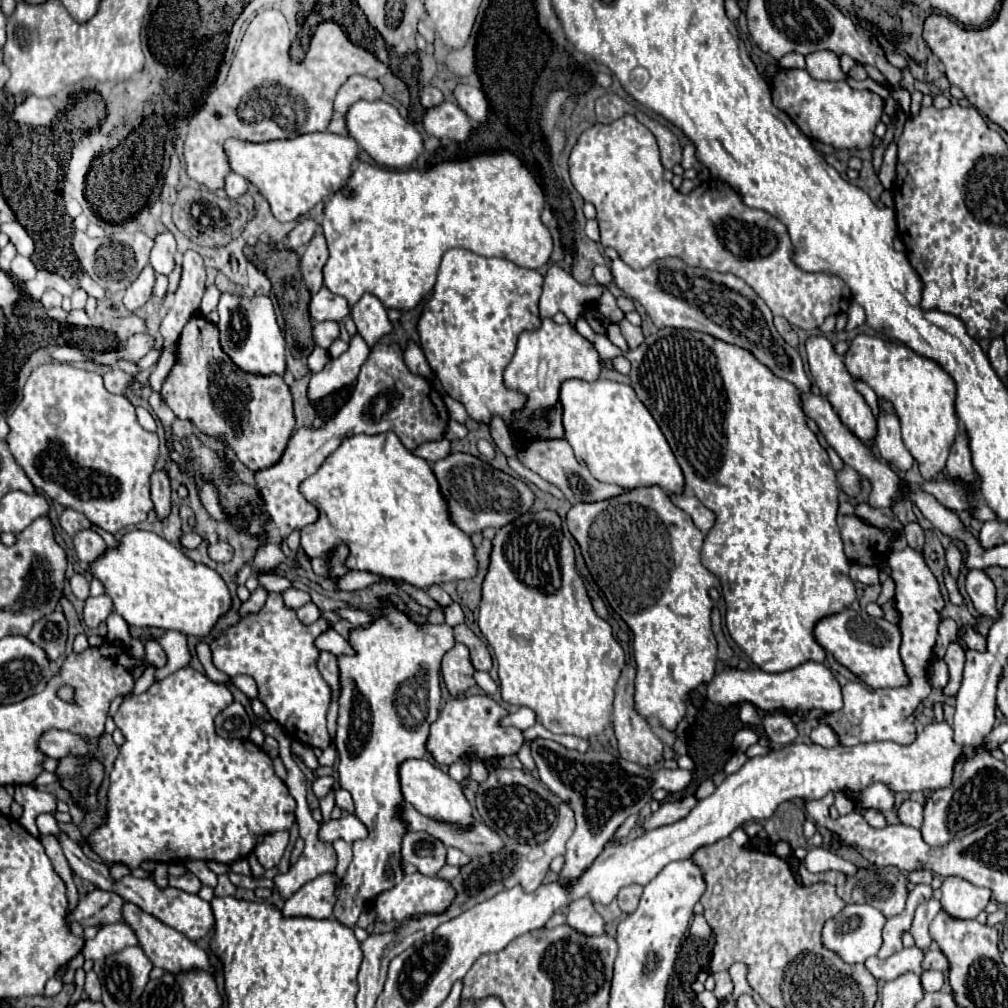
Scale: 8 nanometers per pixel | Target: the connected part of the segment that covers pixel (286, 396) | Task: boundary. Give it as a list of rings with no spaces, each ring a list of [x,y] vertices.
[[[199,315],[191,317],[179,337],[177,361],[161,393],[177,417],[189,419],[199,431],[223,439],[251,471],[279,463],[295,427],[293,399],[283,377],[249,377],[249,373],[233,369],[219,345],[217,327]]]

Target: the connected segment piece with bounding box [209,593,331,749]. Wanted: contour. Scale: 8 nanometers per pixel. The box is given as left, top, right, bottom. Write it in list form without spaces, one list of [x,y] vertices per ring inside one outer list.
[[[269,593],[269,599],[261,611],[241,617],[241,621],[235,627],[227,629],[219,639],[215,639],[209,645],[211,655],[213,655],[213,665],[217,669],[225,671],[229,677],[231,675],[251,675],[257,681],[261,703],[269,709],[271,717],[289,733],[291,739],[295,739],[307,747],[319,747],[319,749],[329,747],[325,715],[329,711],[331,691],[317,669],[317,659],[319,659],[321,651],[315,647],[315,639],[321,633],[325,633],[329,627],[331,627],[329,621],[323,617],[317,619],[313,625],[303,625],[297,619],[297,611],[285,607],[281,593]]]

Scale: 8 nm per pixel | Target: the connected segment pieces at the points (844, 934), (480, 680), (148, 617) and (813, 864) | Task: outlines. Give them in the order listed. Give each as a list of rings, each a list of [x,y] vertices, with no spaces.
[[[845,905],[839,915],[825,923],[821,931],[821,943],[849,965],[863,963],[881,947],[881,925],[885,925],[885,917],[877,913],[877,909],[873,909],[871,905]]]
[[[475,671],[475,681],[477,681],[477,685],[487,693],[487,695],[493,695],[495,693],[495,683],[493,683],[493,679],[489,677],[489,673],[485,673],[485,671]]]
[[[129,531],[123,535],[121,543],[117,549],[107,549],[101,559],[97,559],[93,565],[93,577],[97,577],[105,585],[105,593],[113,599],[115,611],[135,627],[159,627],[159,629],[177,629],[183,635],[193,635],[197,639],[205,639],[215,623],[231,609],[233,599],[229,593],[227,583],[223,577],[203,565],[203,563],[193,563],[179,547],[171,545],[169,541],[161,539],[159,535],[151,531]]]
[[[811,847],[803,861],[805,861],[805,867],[811,873],[821,873],[821,871],[835,869],[835,871],[843,871],[845,875],[853,875],[857,871],[853,863],[841,859],[839,855],[835,855],[833,851],[829,851],[825,847]]]

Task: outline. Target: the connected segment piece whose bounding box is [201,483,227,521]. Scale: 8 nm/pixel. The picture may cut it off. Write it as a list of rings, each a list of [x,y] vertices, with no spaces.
[[[211,483],[203,485],[203,489],[201,489],[201,501],[203,501],[205,509],[209,511],[209,515],[213,519],[217,519],[217,521],[225,521],[227,519],[227,515],[223,513],[223,509],[219,505],[219,493],[217,493],[217,489]]]

